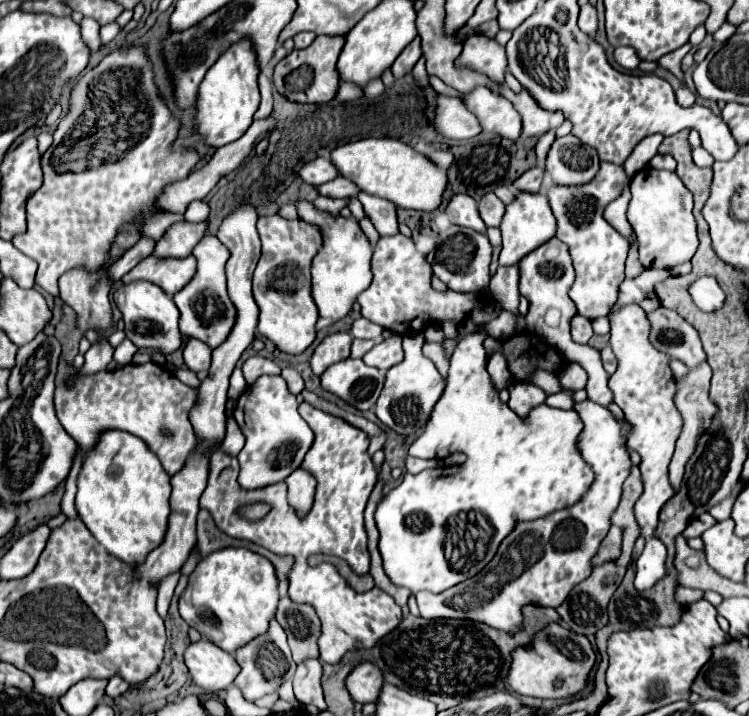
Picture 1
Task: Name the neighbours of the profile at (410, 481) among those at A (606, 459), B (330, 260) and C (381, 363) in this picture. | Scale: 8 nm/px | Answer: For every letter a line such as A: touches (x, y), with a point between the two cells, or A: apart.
A: touches (534, 519)
B: apart
C: apart

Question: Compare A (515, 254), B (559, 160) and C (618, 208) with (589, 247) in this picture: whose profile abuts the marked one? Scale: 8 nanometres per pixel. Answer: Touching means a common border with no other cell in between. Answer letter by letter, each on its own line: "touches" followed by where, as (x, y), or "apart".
A: touches (553, 213)
B: touches (584, 183)
C: touches (610, 223)

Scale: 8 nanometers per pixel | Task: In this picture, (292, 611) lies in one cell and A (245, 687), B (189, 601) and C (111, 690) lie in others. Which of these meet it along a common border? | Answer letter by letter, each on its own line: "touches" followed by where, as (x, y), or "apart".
A: touches (286, 640)
B: touches (276, 607)
C: apart

